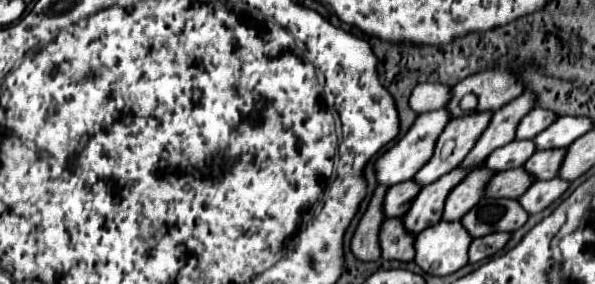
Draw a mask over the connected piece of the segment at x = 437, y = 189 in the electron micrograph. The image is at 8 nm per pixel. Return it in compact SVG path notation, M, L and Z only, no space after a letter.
M450 171L442 179L422 189L402 219L404 229L410 235L418 235L420 231L436 225L442 217L446 195L452 191L452 187L456 187L462 181L462 177L462 171Z

